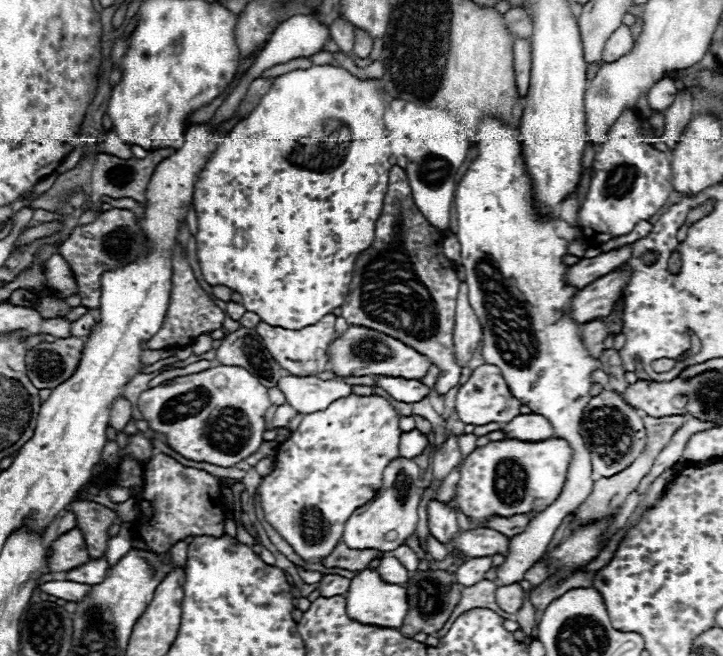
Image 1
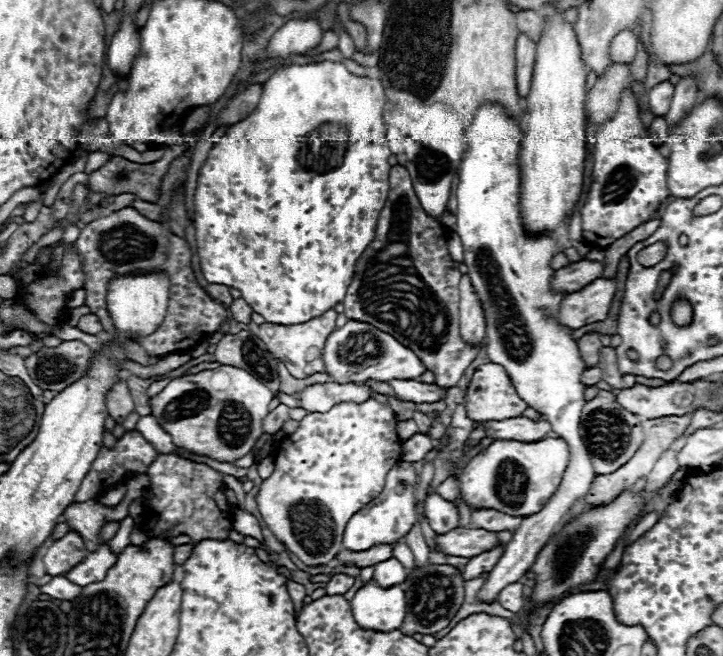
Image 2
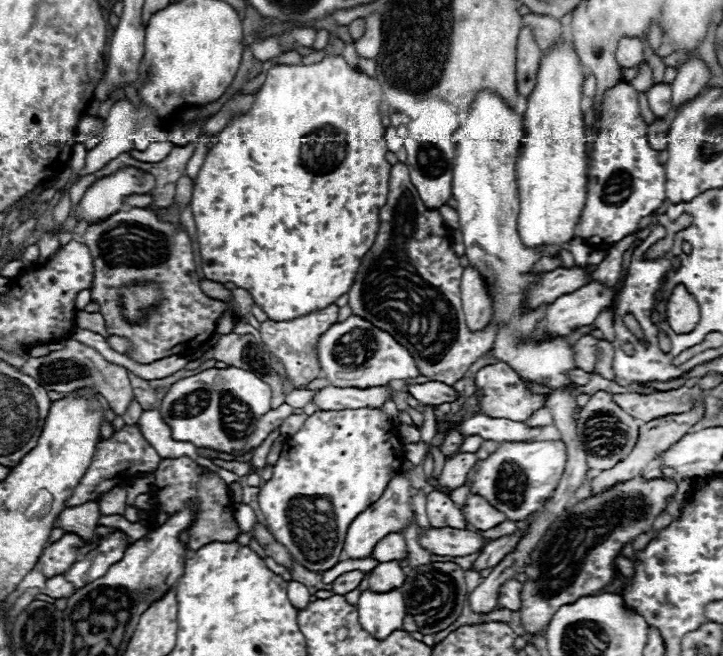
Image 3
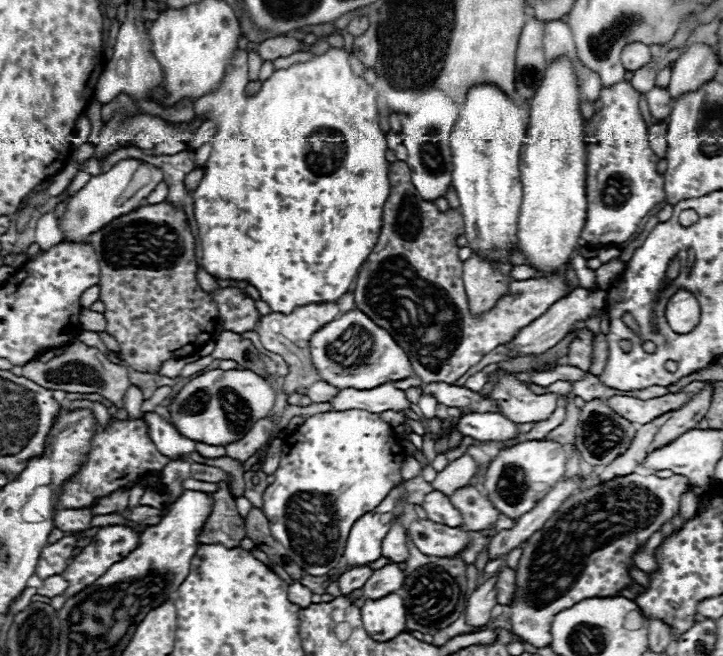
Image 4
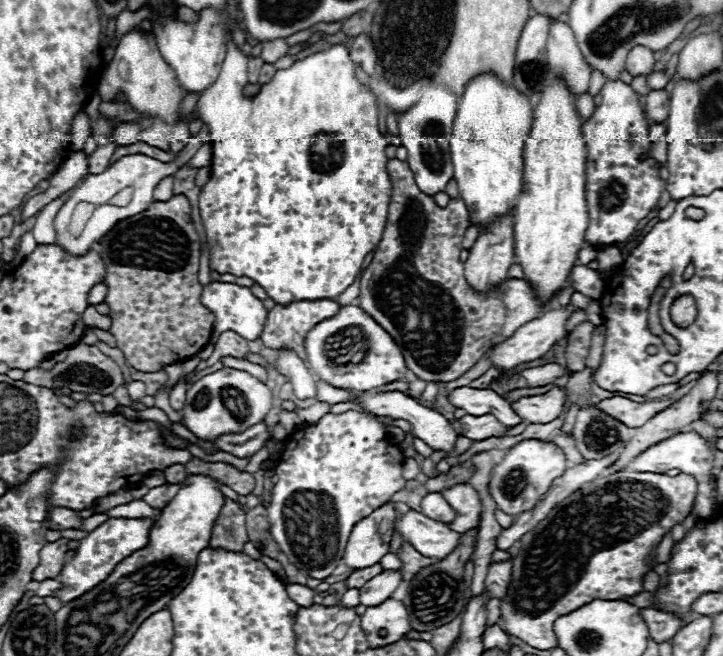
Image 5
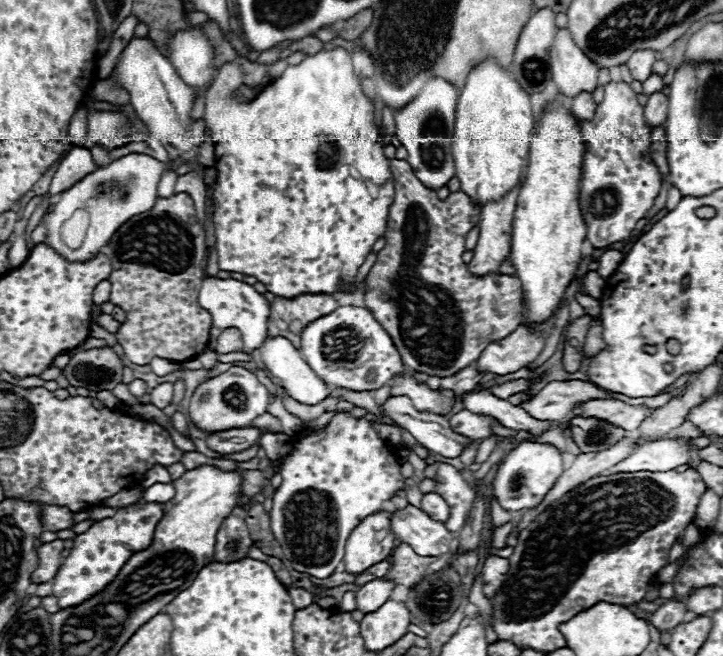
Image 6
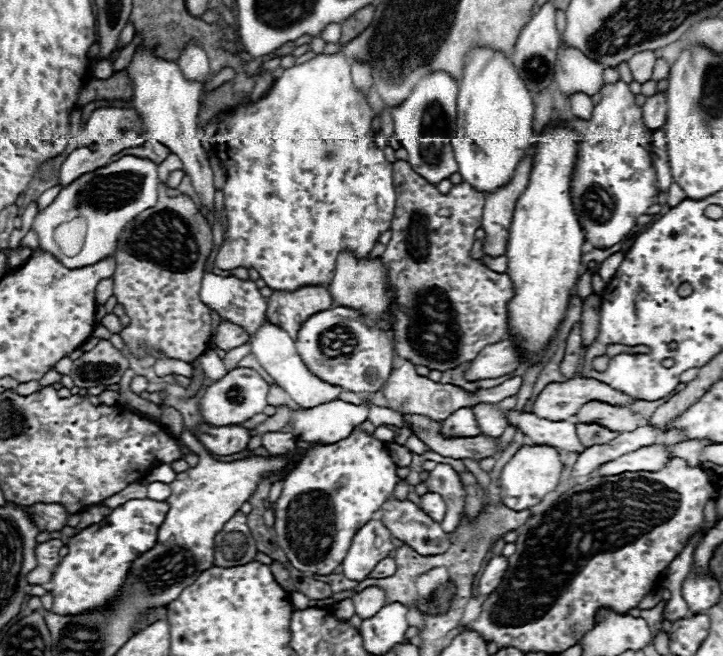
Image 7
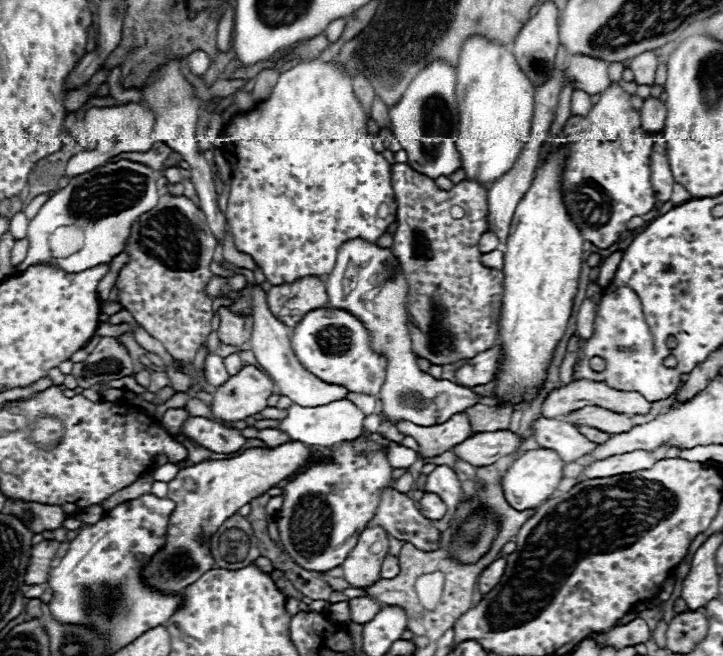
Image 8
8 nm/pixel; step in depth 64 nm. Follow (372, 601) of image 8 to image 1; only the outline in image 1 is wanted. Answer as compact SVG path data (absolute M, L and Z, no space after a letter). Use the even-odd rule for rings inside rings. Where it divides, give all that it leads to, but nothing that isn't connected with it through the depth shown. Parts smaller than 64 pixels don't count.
M384 556L376 568L376 572L380 574L380 578L388 584L404 584L408 582L408 570L400 564L398 558L392 556Z

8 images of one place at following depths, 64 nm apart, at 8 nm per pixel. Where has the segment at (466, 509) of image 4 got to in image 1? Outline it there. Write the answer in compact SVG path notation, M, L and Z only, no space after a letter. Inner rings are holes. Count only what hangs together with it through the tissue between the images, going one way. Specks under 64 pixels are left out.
M516 514L516 516L510 516L510 518L504 518L504 516L490 516L488 522L486 522L486 528L494 528L498 532L506 532L506 536L516 536L520 534L526 524L530 522L530 514Z

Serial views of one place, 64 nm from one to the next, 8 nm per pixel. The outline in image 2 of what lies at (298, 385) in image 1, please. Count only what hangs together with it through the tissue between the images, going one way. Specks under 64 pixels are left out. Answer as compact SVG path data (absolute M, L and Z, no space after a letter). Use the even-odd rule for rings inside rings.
M314 384L306 390L302 390L302 408L308 412L328 412L332 406L340 402L366 402L372 398L370 386L358 386L358 384Z

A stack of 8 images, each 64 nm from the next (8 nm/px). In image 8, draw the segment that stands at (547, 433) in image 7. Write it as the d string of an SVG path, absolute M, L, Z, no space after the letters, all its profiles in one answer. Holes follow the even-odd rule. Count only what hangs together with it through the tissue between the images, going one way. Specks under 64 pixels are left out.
M540 418L534 424L534 440L538 442L540 448L554 450L558 456L568 464L576 462L578 458L590 454L598 444L586 440L576 426L560 422L560 420L548 420Z

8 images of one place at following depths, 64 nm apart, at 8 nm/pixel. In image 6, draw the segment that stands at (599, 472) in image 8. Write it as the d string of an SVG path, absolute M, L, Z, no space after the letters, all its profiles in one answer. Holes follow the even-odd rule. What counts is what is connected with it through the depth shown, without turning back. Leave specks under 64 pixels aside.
M658 440L636 448L628 458L614 464L614 468L608 468L606 474L642 470L666 472L686 462L692 462L690 466L698 468L698 450L688 450L682 440Z

